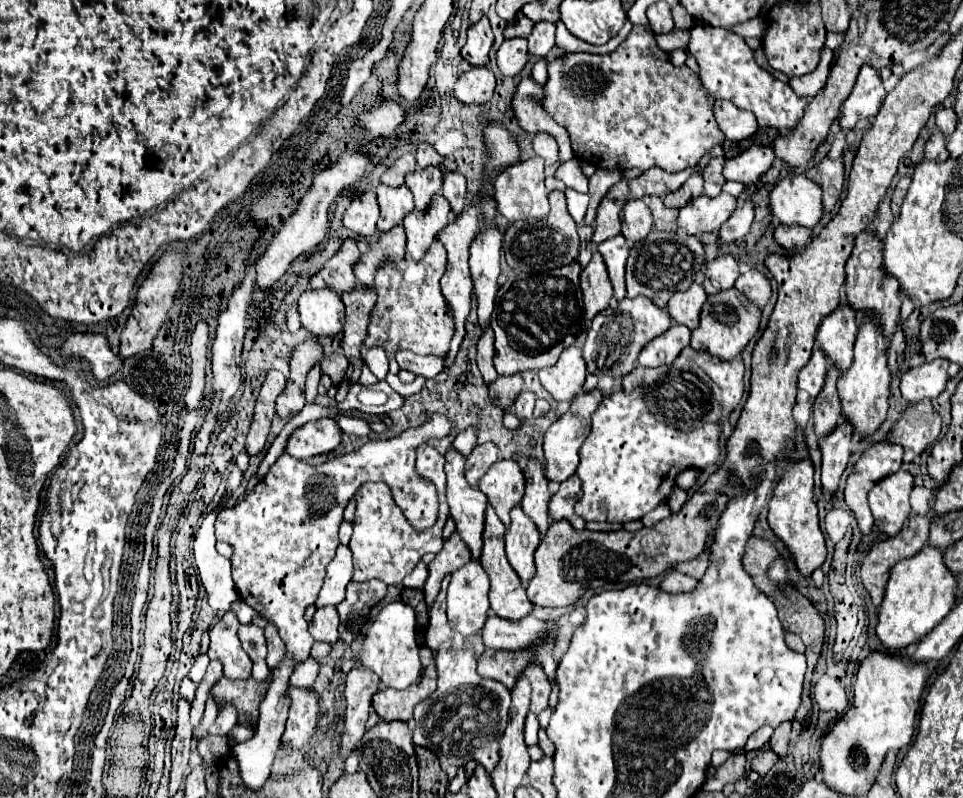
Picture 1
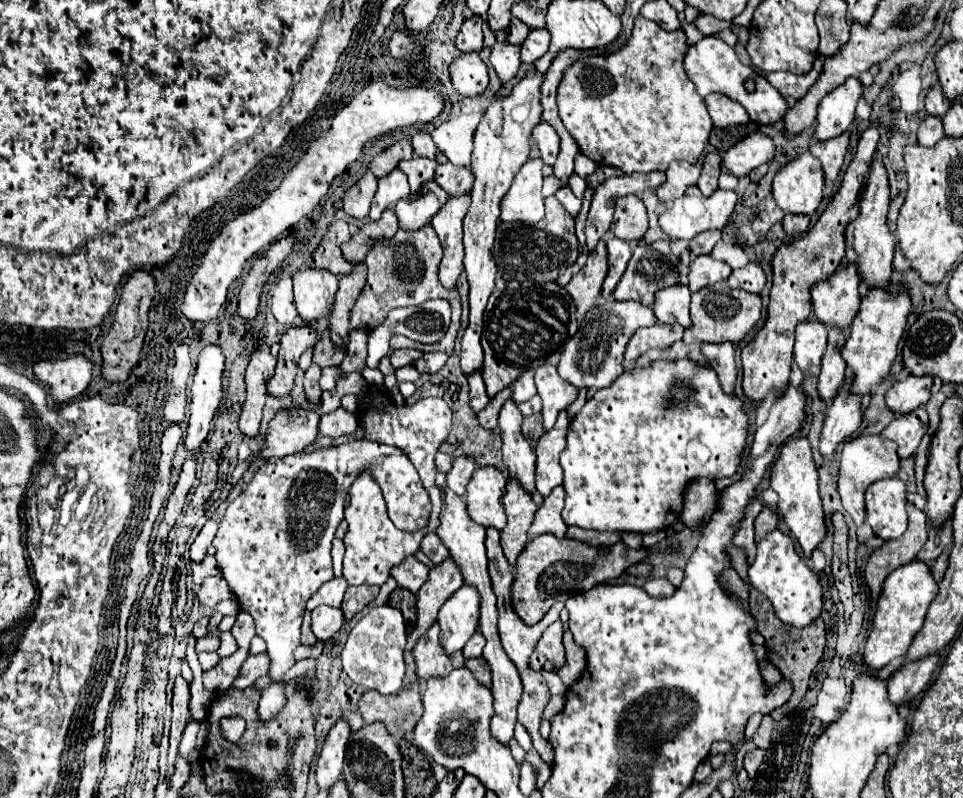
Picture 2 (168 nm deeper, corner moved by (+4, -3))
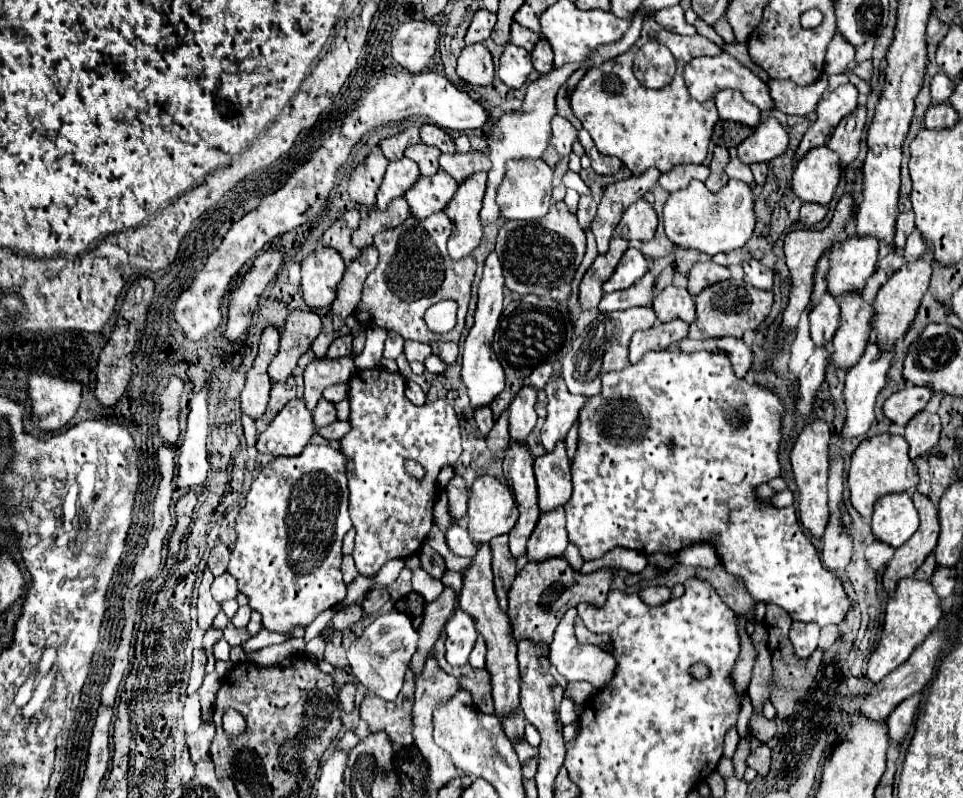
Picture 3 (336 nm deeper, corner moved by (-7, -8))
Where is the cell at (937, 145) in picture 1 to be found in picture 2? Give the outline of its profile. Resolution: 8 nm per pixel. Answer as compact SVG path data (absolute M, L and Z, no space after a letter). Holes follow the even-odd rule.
M926 115L918 127L918 143L924 147L934 147L944 137L942 119L936 115Z

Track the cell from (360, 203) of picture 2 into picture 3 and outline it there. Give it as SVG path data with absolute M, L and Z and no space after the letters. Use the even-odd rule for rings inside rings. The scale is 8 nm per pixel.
M373 148L373 152L365 158L365 162L353 170L349 182L349 196L357 204L367 208L375 206L375 194L383 182L387 164L389 160L381 156L381 148Z

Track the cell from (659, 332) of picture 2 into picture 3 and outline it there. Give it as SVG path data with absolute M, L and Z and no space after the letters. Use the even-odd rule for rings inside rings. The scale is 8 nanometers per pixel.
M673 320L673 322L655 322L653 328L635 332L629 344L629 360L631 364L637 364L647 352L659 352L667 350L671 344L687 338L689 334L689 324L683 320Z

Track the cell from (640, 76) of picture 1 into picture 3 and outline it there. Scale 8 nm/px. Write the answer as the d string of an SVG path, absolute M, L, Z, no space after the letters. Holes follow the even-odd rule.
M647 18L643 22L641 38L629 48L629 52L589 68L571 94L571 110L591 134L597 150L601 154L617 156L633 176L639 176L649 168L669 172L679 164L703 164L719 114L713 102L697 102L689 94L683 68L695 56L715 56L717 52L721 52L721 48L705 36L679 36L661 28L653 18ZM649 40L665 44L677 62L673 82L659 90L641 86L633 72L633 58Z

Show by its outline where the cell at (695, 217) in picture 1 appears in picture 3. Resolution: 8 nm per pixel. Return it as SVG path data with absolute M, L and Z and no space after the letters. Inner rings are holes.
M691 180L687 190L673 192L663 210L665 234L675 246L695 248L709 256L717 252L731 252L741 248L753 232L755 214L753 214L753 192L745 182L729 180L721 192L711 194L703 182Z

